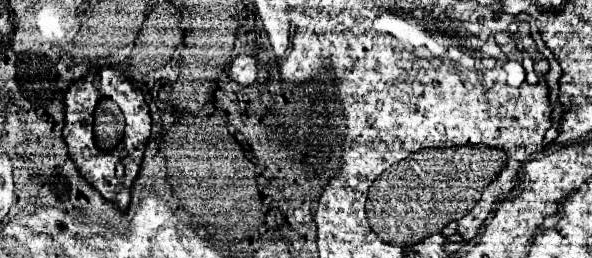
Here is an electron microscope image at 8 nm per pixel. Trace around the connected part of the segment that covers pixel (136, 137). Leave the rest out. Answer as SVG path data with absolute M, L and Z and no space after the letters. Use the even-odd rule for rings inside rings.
M115 68L113 70L99 70L99 74L95 74L95 78L79 78L75 80L67 92L65 92L65 128L63 128L63 138L67 142L69 148L69 156L73 158L75 166L79 168L81 176L87 178L89 184L93 184L93 188L107 200L113 200L121 210L127 210L129 206L129 192L131 192L131 184L139 174L139 166L141 166L141 158L143 158L143 150L151 132L151 116L149 116L149 106L141 94L141 90L135 86L135 82L125 80ZM101 98L113 98L119 108L125 114L127 120L127 136L123 136L123 140L111 148L111 152L103 152L103 148L99 148L95 144L95 132L93 132L93 112L95 106Z

